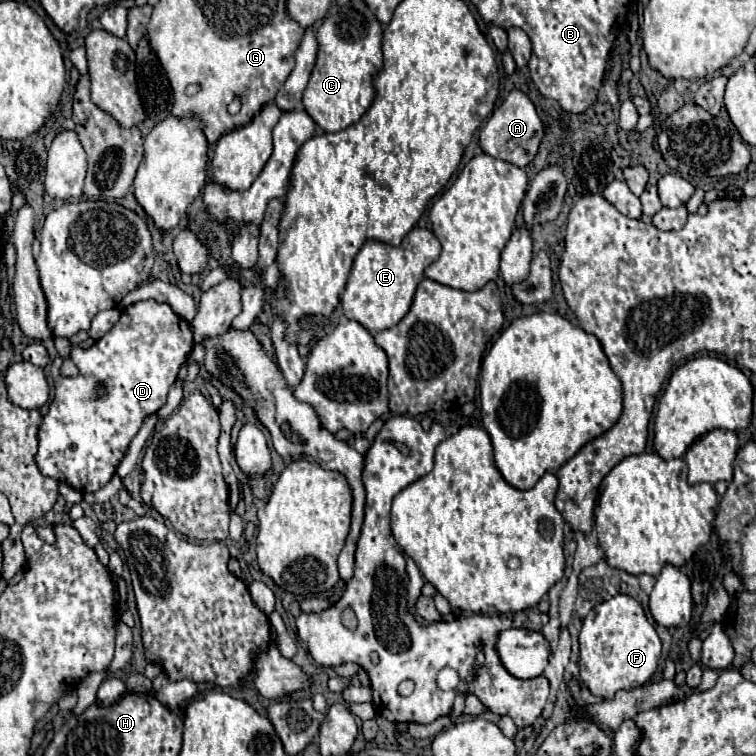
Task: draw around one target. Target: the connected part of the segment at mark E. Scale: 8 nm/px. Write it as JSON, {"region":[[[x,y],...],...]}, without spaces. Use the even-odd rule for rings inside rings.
{"region":[[[415,227],[405,235],[399,247],[391,247],[379,241],[367,241],[353,261],[353,269],[341,295],[343,313],[347,319],[359,321],[367,331],[377,333],[395,327],[409,311],[417,285],[423,281],[423,271],[441,253],[441,243],[429,229]]]}

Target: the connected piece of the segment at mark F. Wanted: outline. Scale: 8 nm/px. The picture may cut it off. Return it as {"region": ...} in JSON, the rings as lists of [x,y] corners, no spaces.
{"region":[[[619,593],[587,613],[579,633],[579,649],[581,681],[593,695],[613,699],[617,691],[641,687],[653,677],[661,657],[661,639],[647,621],[641,603]]]}

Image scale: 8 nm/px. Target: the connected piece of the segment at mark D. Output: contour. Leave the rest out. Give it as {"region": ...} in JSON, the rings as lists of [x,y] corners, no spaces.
{"region":[[[155,299],[137,301],[129,305],[119,321],[99,339],[93,347],[71,349],[71,361],[77,365],[77,377],[61,377],[59,367],[63,363],[61,357],[55,357],[51,363],[51,377],[55,381],[55,397],[49,405],[47,415],[39,425],[39,451],[37,451],[37,467],[43,475],[55,477],[81,493],[99,491],[103,485],[111,481],[121,463],[127,445],[137,435],[139,427],[149,415],[155,415],[165,403],[169,387],[177,381],[177,373],[181,365],[193,351],[191,325],[181,319],[171,305],[157,303]]]}

